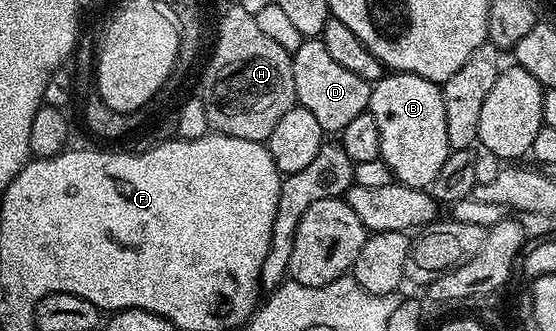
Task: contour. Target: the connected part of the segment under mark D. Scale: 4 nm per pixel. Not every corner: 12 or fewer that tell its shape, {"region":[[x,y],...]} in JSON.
{"region":[[320,38],[291,52],[297,104],[324,132],[368,109],[372,84]]}

